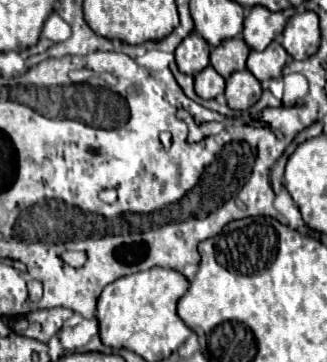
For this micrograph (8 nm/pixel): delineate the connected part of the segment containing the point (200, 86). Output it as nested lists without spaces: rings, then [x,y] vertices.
[[[207,66],[205,70],[201,70],[199,74],[195,74],[195,92],[209,100],[215,98],[217,94],[221,94],[225,90],[225,80],[221,78],[221,74],[215,72],[213,66]]]

